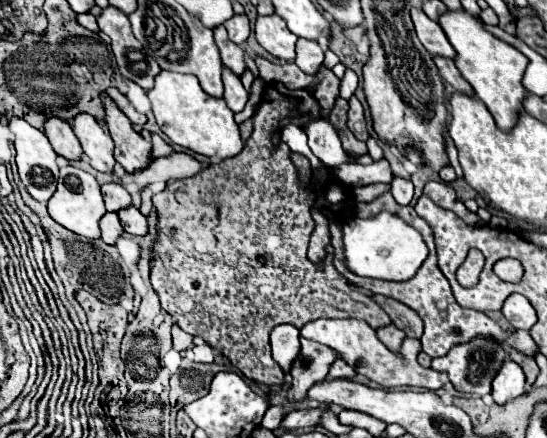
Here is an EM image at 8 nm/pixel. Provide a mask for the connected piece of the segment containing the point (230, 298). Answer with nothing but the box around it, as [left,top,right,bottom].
[150,84,390,384]

